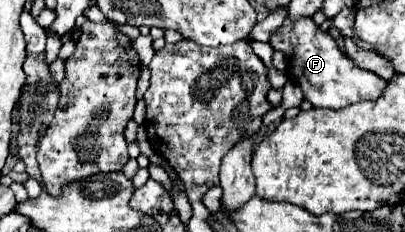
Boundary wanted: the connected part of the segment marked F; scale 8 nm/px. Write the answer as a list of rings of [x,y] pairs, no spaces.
[[[285,16],[283,24],[271,34],[269,44],[285,54],[287,76],[295,80],[295,84],[299,84],[299,88],[303,90],[303,98],[307,98],[313,106],[337,110],[363,100],[375,100],[387,86],[387,82],[377,74],[355,66],[353,60],[339,50],[333,36],[329,32],[323,32],[313,22],[313,18],[291,20],[289,16]]]

